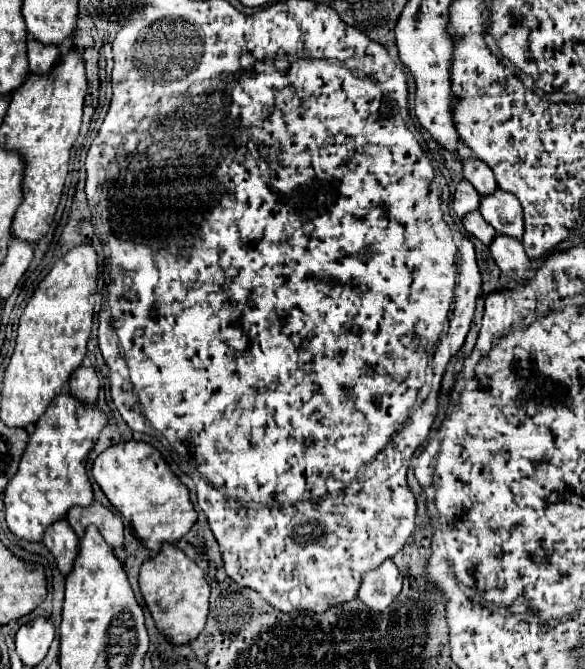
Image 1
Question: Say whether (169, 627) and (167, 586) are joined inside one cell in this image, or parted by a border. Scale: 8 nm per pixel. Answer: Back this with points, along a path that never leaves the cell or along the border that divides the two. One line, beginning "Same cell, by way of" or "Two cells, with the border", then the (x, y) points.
Same cell, by way of (172, 607)

